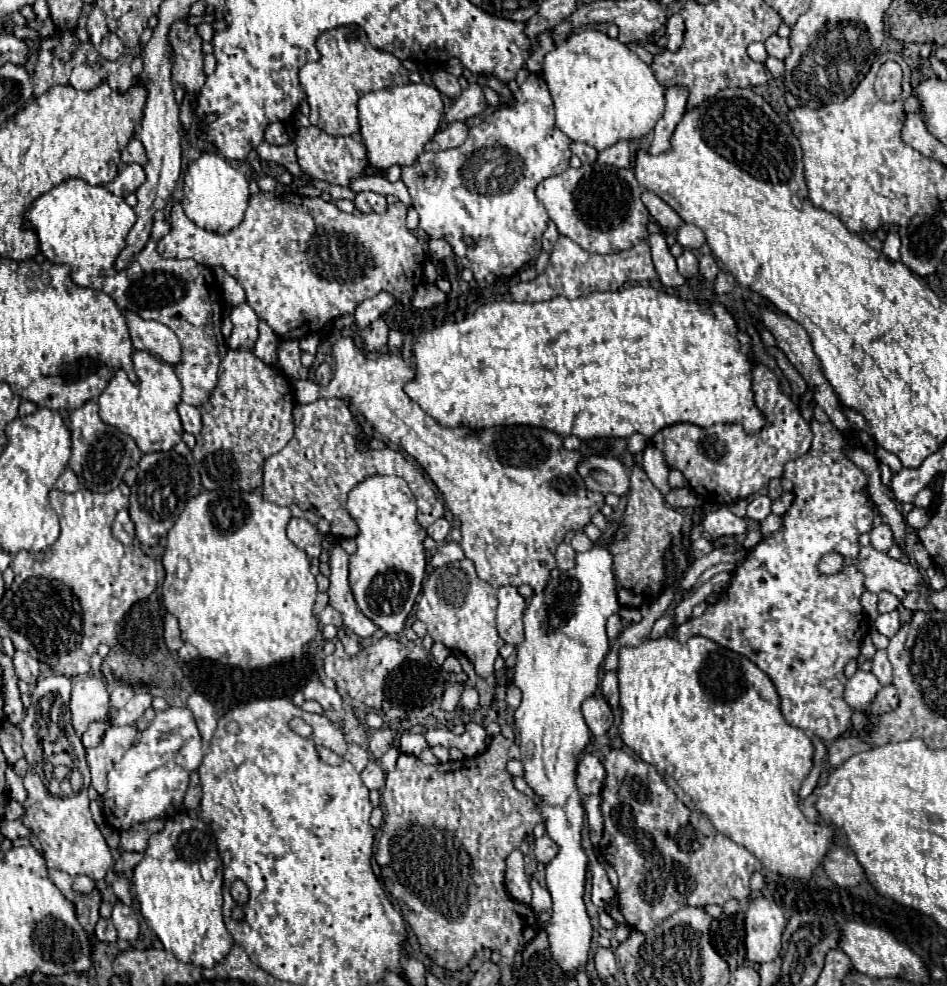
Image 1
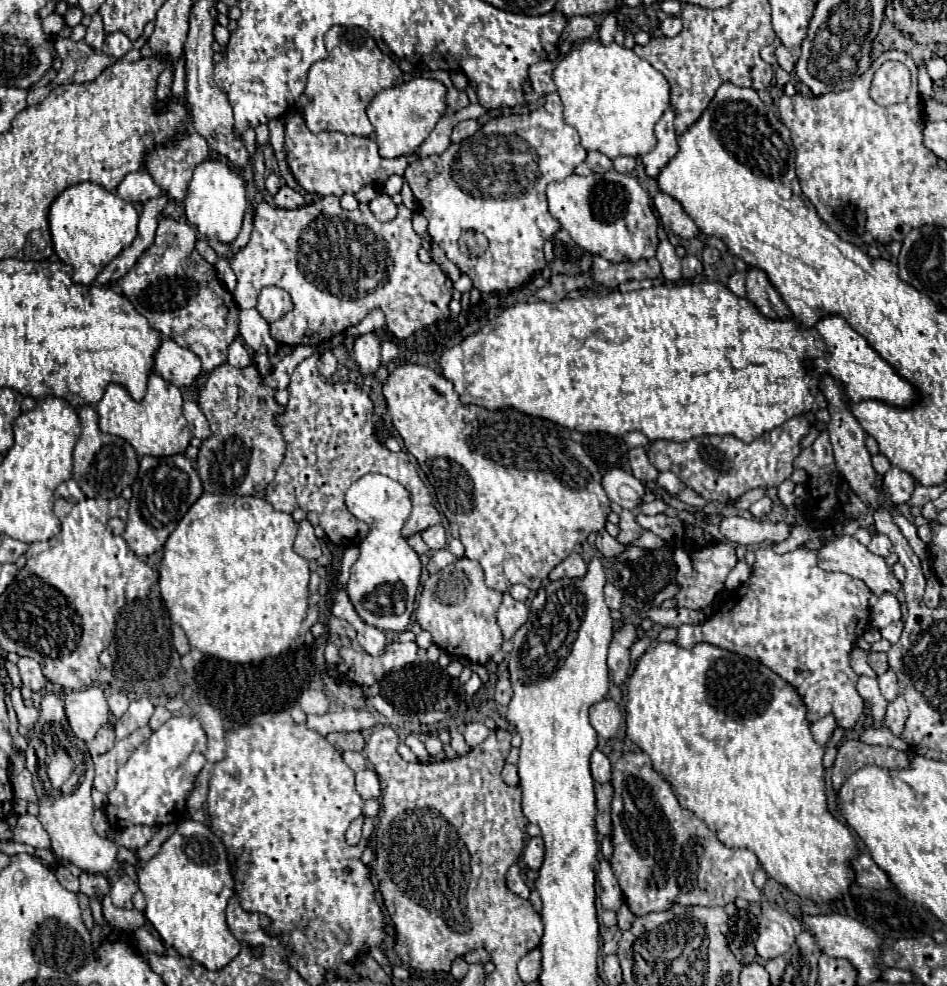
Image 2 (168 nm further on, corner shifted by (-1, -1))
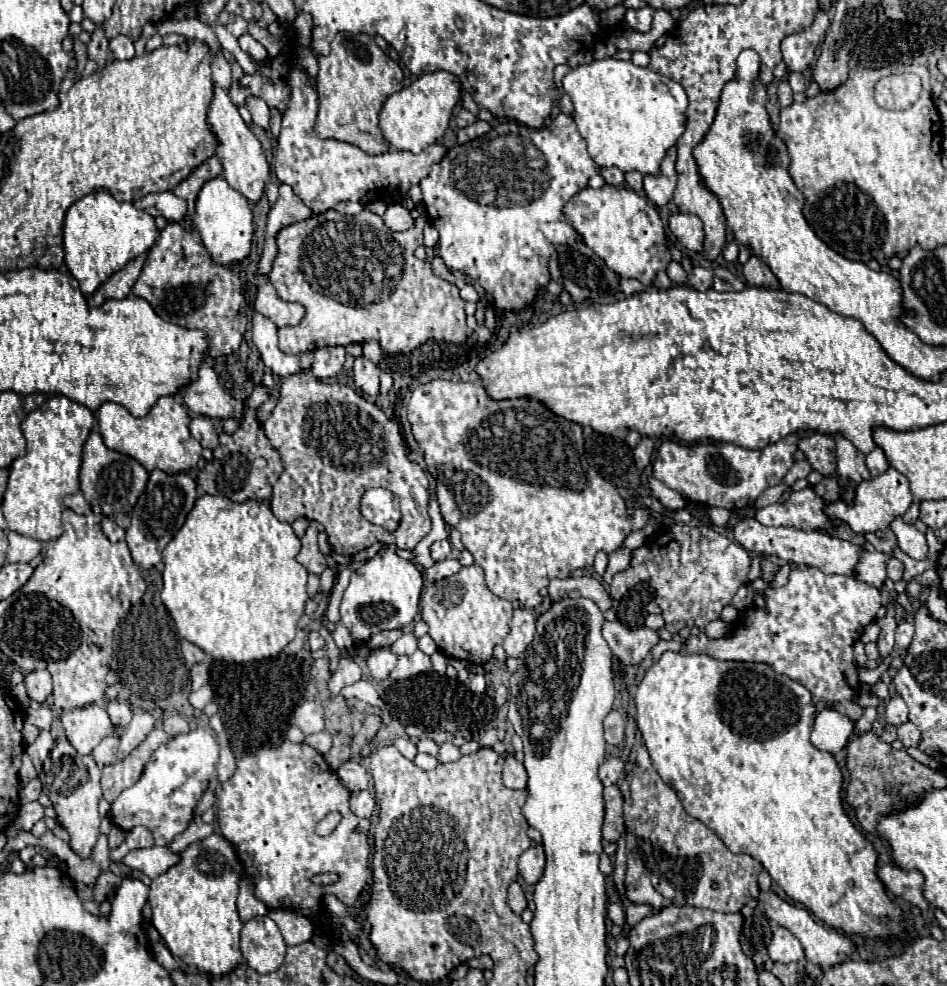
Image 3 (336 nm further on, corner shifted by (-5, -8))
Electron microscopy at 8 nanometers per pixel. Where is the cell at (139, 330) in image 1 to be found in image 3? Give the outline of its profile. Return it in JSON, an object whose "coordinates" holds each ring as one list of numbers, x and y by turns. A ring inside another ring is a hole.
{"coordinates":[[203,365,199,369,199,379,187,385,181,391,181,397,191,411,211,419,235,419,237,423,241,423,247,409,243,401,237,401,221,385,217,373,209,365]]}

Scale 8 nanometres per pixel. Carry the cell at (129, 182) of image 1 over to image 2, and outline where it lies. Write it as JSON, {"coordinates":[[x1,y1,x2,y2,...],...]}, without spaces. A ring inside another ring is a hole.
{"coordinates":[[147,170,131,172,123,178,123,182,117,186,117,196,125,202,145,202,149,198,155,198,161,194,161,188,153,182,153,178,147,174]]}

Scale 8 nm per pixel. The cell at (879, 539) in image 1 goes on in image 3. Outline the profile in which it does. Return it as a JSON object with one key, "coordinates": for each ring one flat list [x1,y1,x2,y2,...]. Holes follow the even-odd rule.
{"coordinates":[[863,551,861,553,861,559,859,559,857,567,855,567,855,575,853,577,879,589,883,585,885,577,887,577,885,575,887,561,889,561,889,557,885,553,879,553,879,551,873,551,873,553]]}

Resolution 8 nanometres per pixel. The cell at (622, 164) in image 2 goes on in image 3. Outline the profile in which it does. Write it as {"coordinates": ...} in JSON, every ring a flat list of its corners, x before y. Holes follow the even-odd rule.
{"coordinates":[[631,171,631,173,625,173,625,181,629,185,629,189,641,193,643,191,643,175,639,171]]}

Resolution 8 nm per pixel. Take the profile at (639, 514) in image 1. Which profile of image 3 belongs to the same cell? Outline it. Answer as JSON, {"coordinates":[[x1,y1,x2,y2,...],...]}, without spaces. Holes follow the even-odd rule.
{"coordinates":[[643,435,641,443,635,447,635,465,639,467,639,471,643,471,651,463,653,449,655,449,655,439]]}

